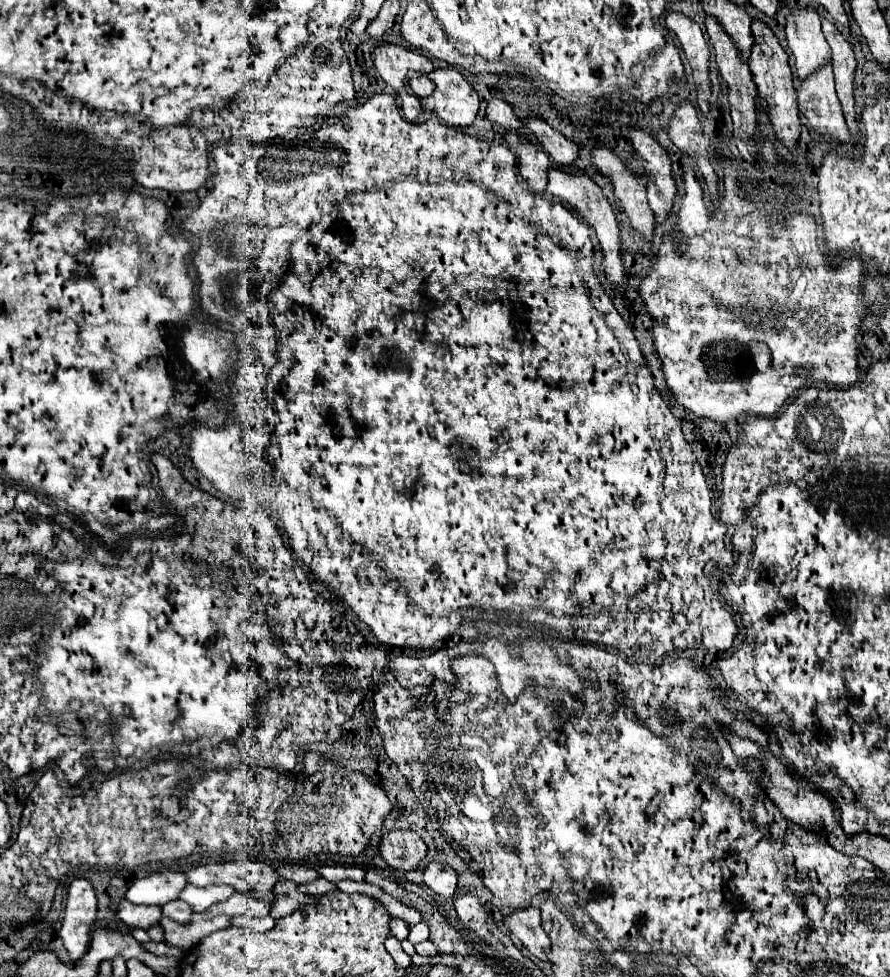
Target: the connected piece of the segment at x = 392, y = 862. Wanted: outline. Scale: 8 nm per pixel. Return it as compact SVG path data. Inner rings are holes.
M392 830L382 836L380 854L394 870L410 872L426 856L426 844L412 830Z

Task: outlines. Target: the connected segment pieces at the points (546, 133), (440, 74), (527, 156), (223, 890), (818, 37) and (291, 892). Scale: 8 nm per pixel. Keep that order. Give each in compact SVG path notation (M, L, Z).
M528 126L530 132L540 140L542 148L558 166L570 166L578 158L578 146L566 136L556 132L552 126Z
M436 68L428 74L428 78L436 84L436 90L428 98L420 98L422 114L424 116L436 116L448 126L472 126L476 114L478 114L478 94L472 88L470 82L456 70L456 68Z
M506 132L504 142L508 148L516 154L520 164L520 174L528 182L532 190L544 190L546 188L546 170L550 166L550 158L544 150L536 148L530 140L522 140L522 134L518 132Z
M188 884L188 886L182 890L180 900L188 902L194 912L204 912L204 910L208 910L210 906L218 904L220 900L230 898L232 894L234 894L234 892L232 892L228 886L206 886L206 888L198 888L198 886Z
M794 8L790 12L786 18L786 40L796 58L800 80L830 60L830 46L824 40L820 16L814 8Z
M280 880L280 882L274 886L272 892L276 894L276 898L274 898L274 902L272 902L272 910L270 910L270 914L272 914L274 918L288 916L288 914L300 910L302 906L316 902L312 896L298 892L298 890L296 890L296 882L292 882L292 880Z

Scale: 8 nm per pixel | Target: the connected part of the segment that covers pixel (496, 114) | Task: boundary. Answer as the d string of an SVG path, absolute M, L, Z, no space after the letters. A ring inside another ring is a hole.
M492 98L492 100L488 102L486 118L492 120L494 124L506 128L506 130L520 130L520 128L522 128L522 124L520 124L520 120L516 118L512 106L506 104L506 102L502 102L502 100L498 100L498 98Z

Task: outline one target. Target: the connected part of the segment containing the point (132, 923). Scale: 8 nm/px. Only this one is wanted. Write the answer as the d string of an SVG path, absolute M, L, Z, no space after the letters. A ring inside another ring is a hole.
M124 900L118 908L118 918L130 928L150 930L150 926L156 926L160 922L160 912L162 910L158 906L138 906Z

